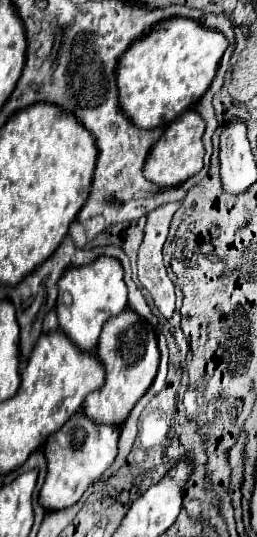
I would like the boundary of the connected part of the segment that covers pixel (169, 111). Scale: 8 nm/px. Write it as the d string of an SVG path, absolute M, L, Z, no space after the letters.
M188 17L160 21L146 35L136 39L118 59L116 85L118 103L124 115L142 129L170 123L176 115L192 109L210 87L228 41L218 31Z

